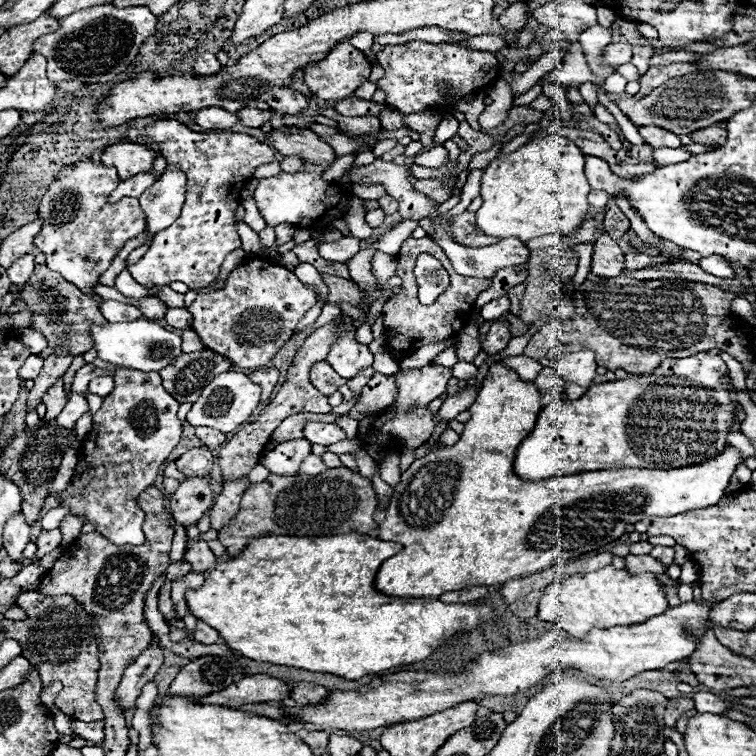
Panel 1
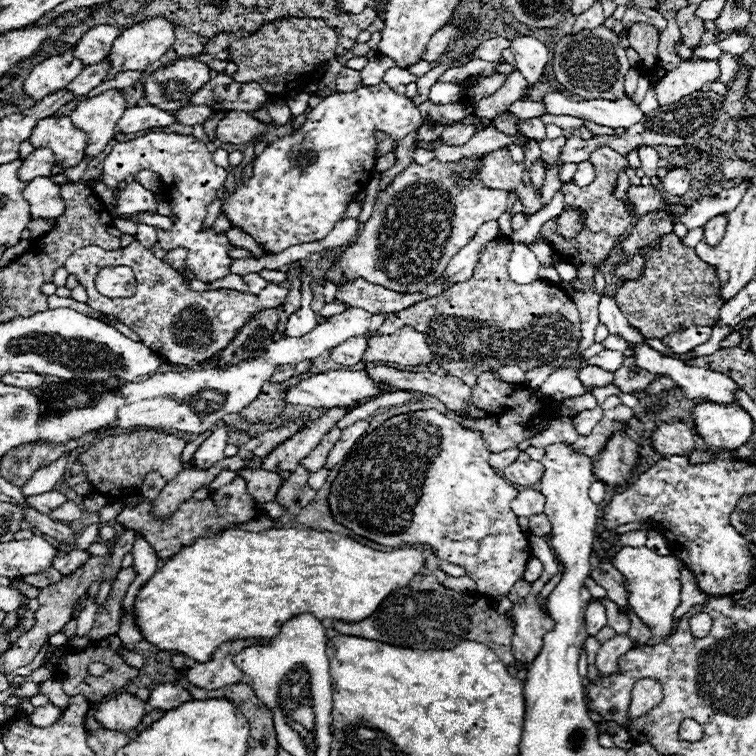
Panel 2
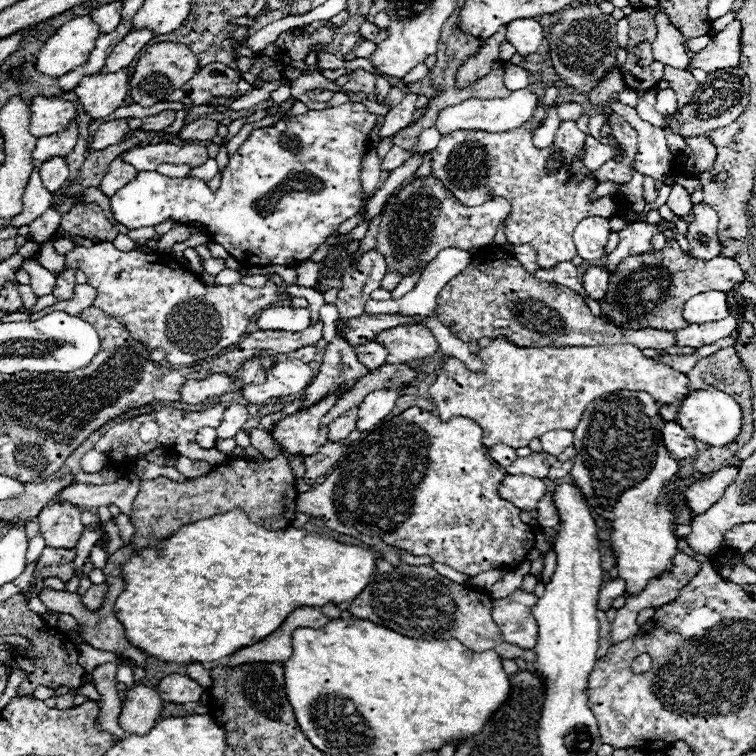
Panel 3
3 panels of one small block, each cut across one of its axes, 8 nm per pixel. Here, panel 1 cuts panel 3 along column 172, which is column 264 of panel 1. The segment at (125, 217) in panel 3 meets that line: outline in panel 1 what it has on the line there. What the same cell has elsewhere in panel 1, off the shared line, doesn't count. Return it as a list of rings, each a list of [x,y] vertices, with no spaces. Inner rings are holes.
[[[304,162],[304,170],[300,172],[280,172],[272,178],[262,178],[256,186],[254,200],[260,210],[260,216],[266,220],[268,226],[278,224],[292,224],[296,228],[308,230],[330,230],[324,228],[338,218],[346,218],[350,210],[350,194],[342,194],[336,182],[328,182],[322,178],[326,168],[320,168],[312,162]],[[338,190],[338,192],[332,192]]]

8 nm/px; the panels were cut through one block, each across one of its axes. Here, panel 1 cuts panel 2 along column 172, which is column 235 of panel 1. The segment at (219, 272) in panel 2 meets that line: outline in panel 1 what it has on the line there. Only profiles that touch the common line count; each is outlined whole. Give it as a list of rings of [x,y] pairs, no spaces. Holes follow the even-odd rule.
[[[158,120],[150,124],[146,132],[148,138],[158,144],[166,162],[176,164],[186,172],[186,202],[176,222],[166,230],[156,232],[146,256],[126,270],[146,288],[168,286],[170,282],[184,282],[188,288],[210,286],[216,280],[226,254],[242,246],[234,220],[240,192],[254,176],[254,170],[260,164],[272,162],[276,152],[248,134],[200,134],[176,120]]]

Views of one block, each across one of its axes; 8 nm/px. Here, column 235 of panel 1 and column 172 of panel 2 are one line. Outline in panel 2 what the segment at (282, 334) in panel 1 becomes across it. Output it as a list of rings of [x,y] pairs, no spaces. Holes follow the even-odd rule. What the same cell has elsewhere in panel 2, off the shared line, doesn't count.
[[[132,242],[126,248],[120,250],[102,250],[98,246],[86,246],[78,248],[64,264],[66,272],[76,276],[78,282],[88,292],[88,306],[114,314],[122,324],[132,328],[140,340],[152,348],[160,358],[166,358],[168,364],[174,366],[186,366],[192,368],[216,352],[220,352],[236,334],[236,330],[246,324],[250,316],[260,312],[262,308],[278,308],[288,294],[288,282],[274,286],[268,284],[260,292],[260,296],[254,296],[250,292],[236,292],[236,290],[206,290],[206,292],[194,292],[190,290],[182,276],[172,270],[164,260],[156,258],[152,252],[148,252],[142,244]],[[104,266],[130,266],[136,276],[136,294],[132,298],[106,298],[102,296],[94,286],[94,276]]]

